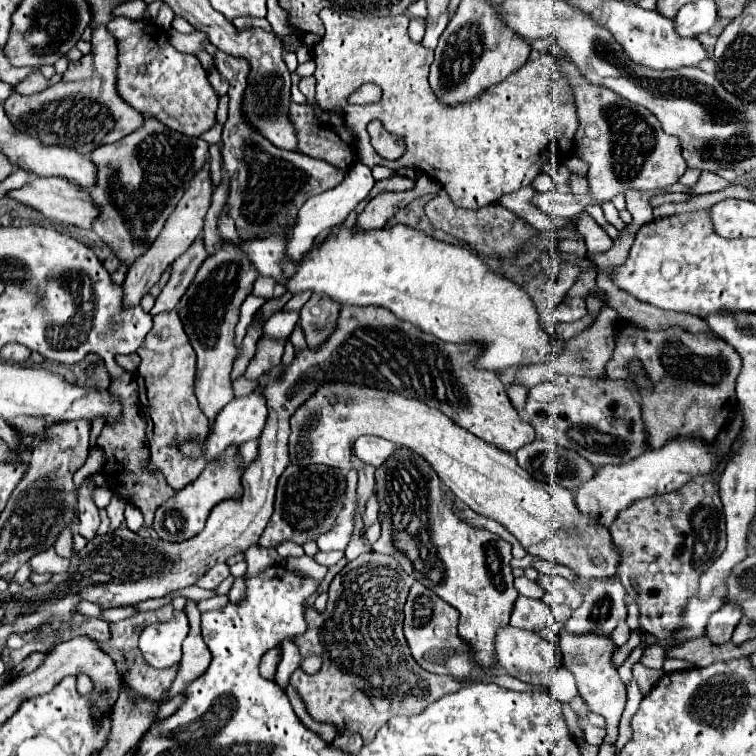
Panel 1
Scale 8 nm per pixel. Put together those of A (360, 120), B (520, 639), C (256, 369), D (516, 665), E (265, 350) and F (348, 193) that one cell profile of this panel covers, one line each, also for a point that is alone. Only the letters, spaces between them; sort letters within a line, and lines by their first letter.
A
B D
C E
F

